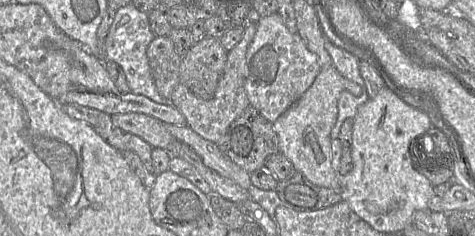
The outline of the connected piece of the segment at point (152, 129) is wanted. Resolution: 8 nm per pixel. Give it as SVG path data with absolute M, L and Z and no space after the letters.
M116 114L111 120L116 127L142 138L153 148L169 150L169 145L176 140L166 128L169 124L145 114Z

